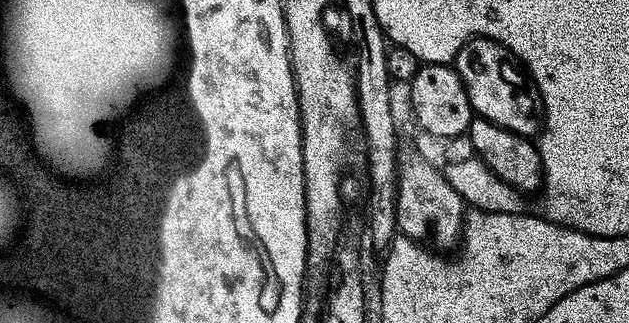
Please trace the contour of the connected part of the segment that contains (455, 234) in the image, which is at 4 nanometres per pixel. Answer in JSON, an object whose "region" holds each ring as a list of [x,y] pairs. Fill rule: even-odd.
{"region":[[[412,153],[397,164],[397,230],[409,239],[433,249],[458,246],[463,234],[467,204],[440,167],[433,167],[417,153]]]}

